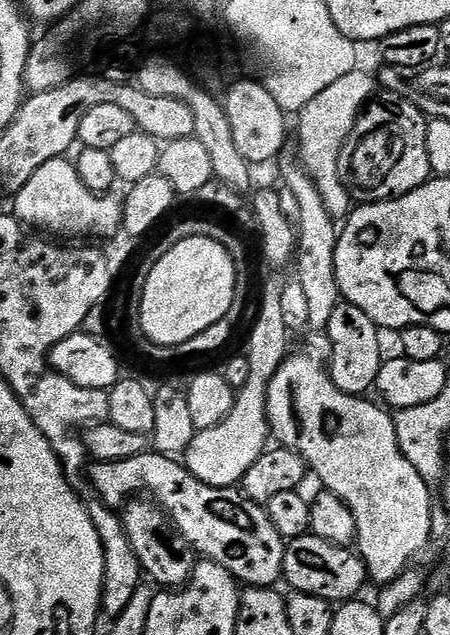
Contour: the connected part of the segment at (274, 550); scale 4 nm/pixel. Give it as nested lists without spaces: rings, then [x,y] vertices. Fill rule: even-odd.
[[[152,450],[140,452],[138,456],[131,458],[123,458],[119,462],[94,463],[88,469],[87,480],[103,503],[114,510],[120,509],[126,501],[138,494],[148,494],[165,511],[178,537],[186,540],[193,547],[194,553],[223,566],[232,574],[233,579],[242,585],[250,588],[271,588],[278,583],[276,580],[282,579],[287,541],[281,537],[279,530],[275,530],[268,511],[236,487],[212,488],[205,485],[199,478],[192,476],[180,459],[163,456]]]

